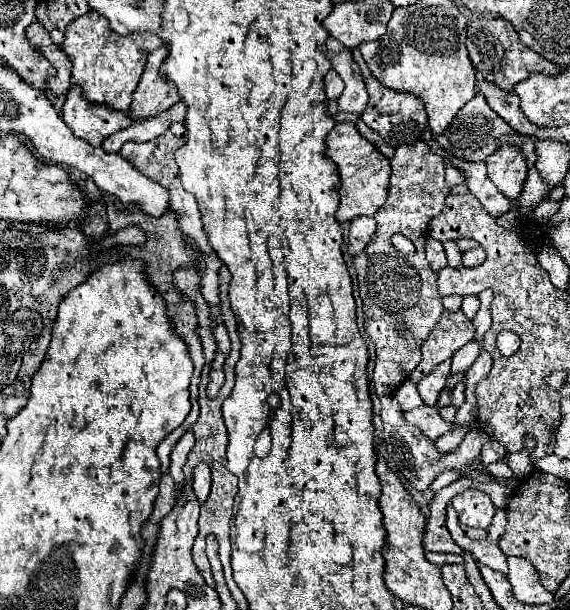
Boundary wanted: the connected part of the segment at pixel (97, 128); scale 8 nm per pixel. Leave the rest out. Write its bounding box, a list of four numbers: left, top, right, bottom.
[62,84,132,146]

